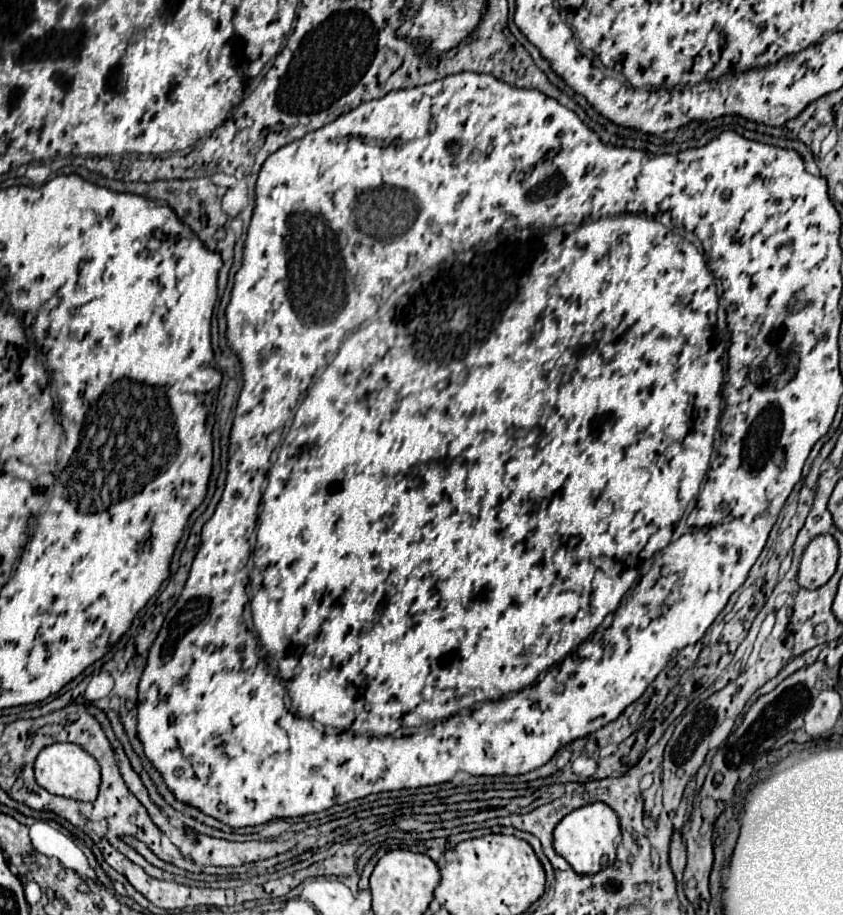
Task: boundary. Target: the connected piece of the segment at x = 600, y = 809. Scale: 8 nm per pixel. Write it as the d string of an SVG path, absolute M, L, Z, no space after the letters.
M591 803L585 807L579 807L575 811L571 811L567 817L563 817L559 821L559 825L553 831L553 847L555 851L567 859L567 863L581 875L593 875L597 871L601 871L607 863L609 857L615 859L615 851L617 845L621 841L621 833L619 833L619 819L615 815L615 811L605 805L605 803Z

